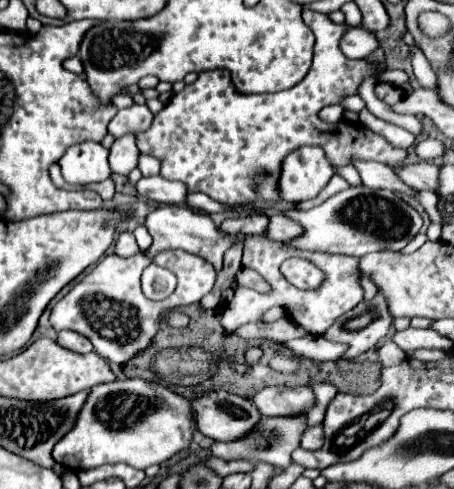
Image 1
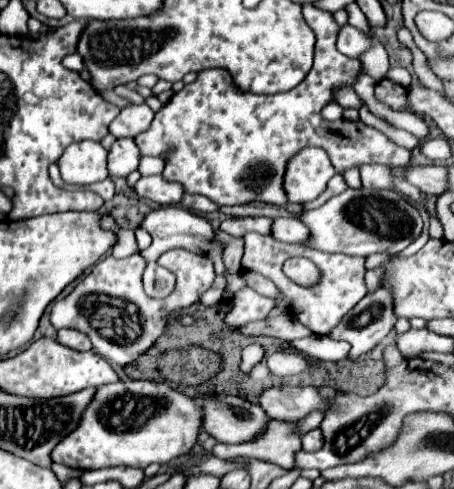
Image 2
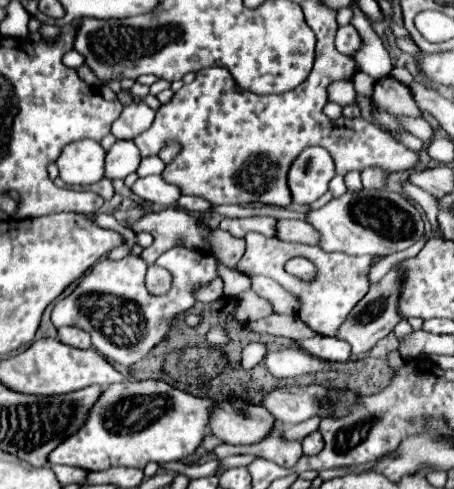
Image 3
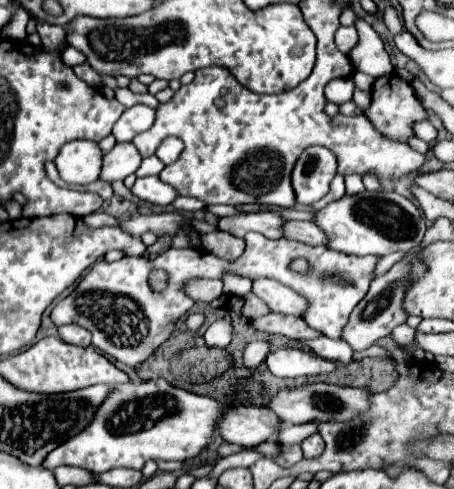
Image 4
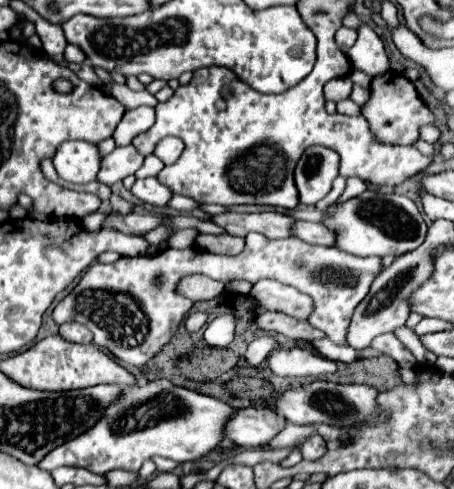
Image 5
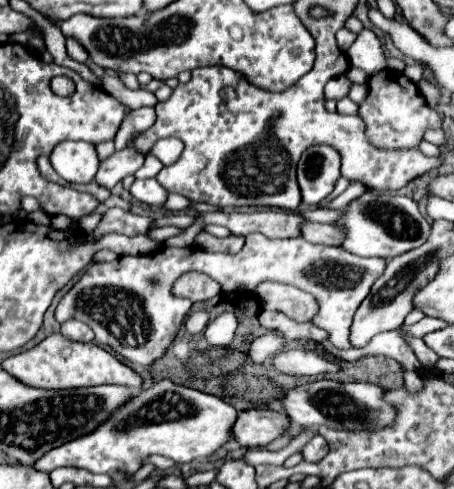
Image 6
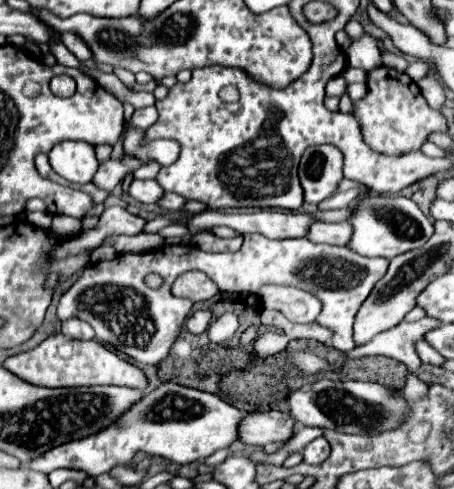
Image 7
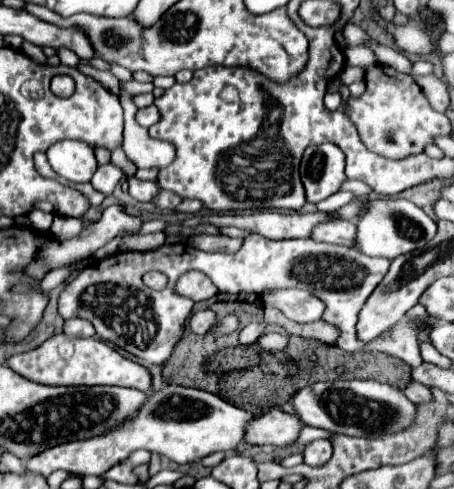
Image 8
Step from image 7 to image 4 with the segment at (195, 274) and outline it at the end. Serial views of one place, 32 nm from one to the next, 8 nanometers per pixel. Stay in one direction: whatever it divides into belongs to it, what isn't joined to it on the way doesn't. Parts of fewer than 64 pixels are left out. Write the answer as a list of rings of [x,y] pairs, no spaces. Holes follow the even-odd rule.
[[[190,280],[186,284],[186,294],[192,300],[200,300],[200,302],[212,302],[222,294],[222,280]]]

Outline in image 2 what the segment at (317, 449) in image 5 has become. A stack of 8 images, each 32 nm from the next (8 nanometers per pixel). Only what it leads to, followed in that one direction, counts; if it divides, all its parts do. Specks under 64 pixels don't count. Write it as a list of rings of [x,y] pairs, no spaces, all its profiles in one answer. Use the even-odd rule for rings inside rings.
[[[318,428],[302,436],[302,448],[308,452],[318,452],[322,448],[322,444],[324,444],[324,440],[322,440],[322,432]]]

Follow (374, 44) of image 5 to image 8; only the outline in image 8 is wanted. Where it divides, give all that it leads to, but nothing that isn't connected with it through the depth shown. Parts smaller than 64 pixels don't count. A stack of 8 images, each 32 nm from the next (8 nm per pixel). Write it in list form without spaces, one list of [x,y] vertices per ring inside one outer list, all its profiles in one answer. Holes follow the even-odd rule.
[[[356,46],[356,48],[348,48],[344,50],[346,56],[346,64],[350,66],[368,66],[368,64],[376,64],[376,56],[368,46]]]

